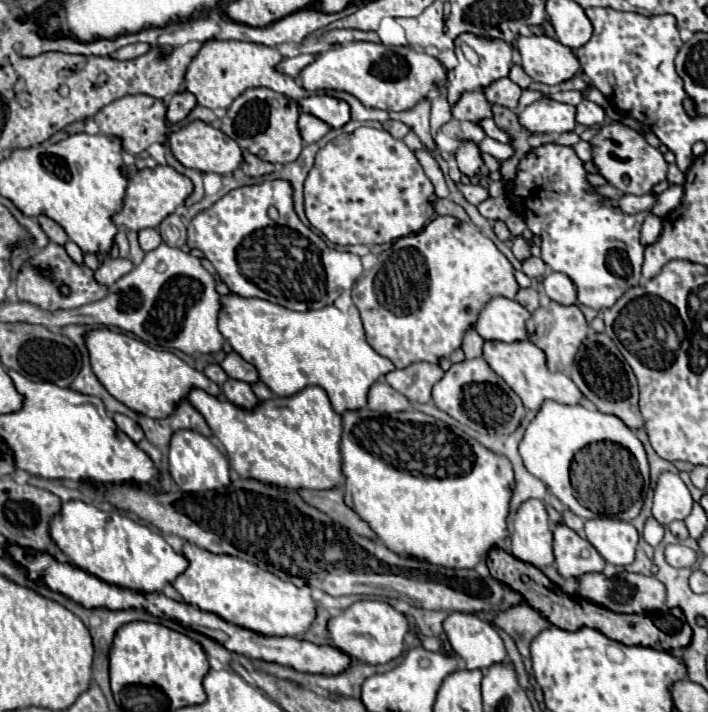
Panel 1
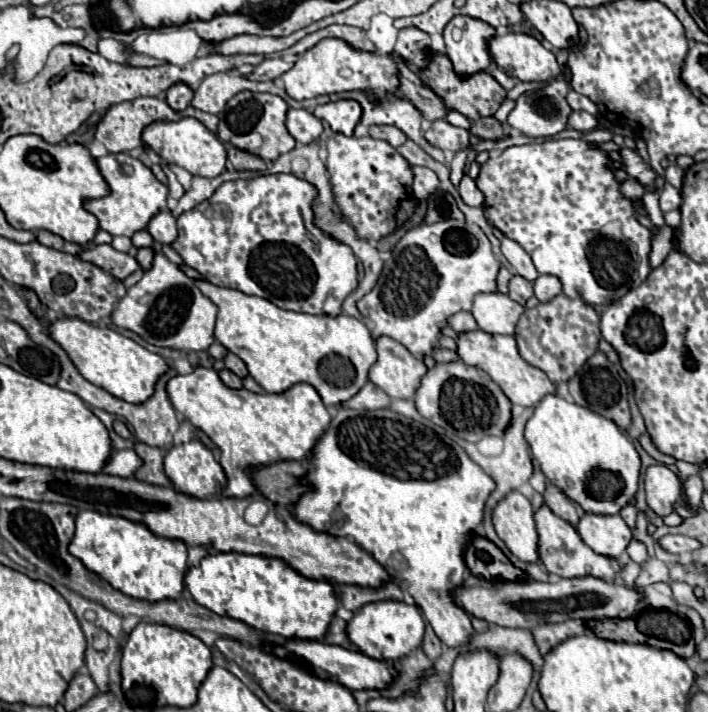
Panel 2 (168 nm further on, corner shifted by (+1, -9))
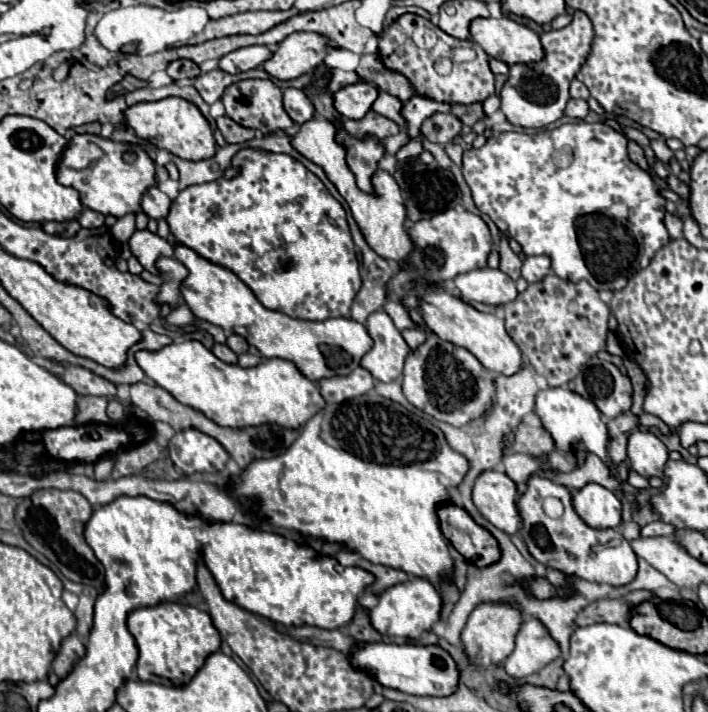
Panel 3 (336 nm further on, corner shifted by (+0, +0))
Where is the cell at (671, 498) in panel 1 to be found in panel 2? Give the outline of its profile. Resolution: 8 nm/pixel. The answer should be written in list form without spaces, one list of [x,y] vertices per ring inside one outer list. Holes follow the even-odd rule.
[[[653,464],[645,470],[643,486],[647,504],[655,510],[655,514],[665,516],[673,512],[673,502],[681,496],[681,482],[675,472],[671,472],[665,464]]]

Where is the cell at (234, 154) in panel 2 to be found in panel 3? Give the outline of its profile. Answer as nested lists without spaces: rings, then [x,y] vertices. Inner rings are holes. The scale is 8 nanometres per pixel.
[[[226,115],[220,117],[220,119],[216,119],[216,125],[218,125],[218,129],[222,131],[222,135],[224,135],[224,139],[226,139],[228,143],[244,143],[244,141],[254,139],[254,135],[256,135],[256,131],[246,129],[246,127],[234,123],[234,121],[232,121],[230,117],[226,117]]]

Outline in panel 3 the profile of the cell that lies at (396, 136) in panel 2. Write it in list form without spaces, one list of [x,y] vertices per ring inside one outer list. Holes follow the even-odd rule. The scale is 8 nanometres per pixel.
[[[368,111],[368,113],[366,113],[362,119],[358,119],[358,121],[344,119],[344,121],[342,121],[342,127],[344,127],[350,135],[354,135],[354,137],[358,137],[358,139],[362,139],[366,133],[370,133],[370,135],[374,135],[374,137],[380,139],[380,141],[386,139],[386,137],[390,137],[390,135],[396,135],[396,133],[400,131],[394,121],[382,117],[382,115],[374,113],[374,111]]]

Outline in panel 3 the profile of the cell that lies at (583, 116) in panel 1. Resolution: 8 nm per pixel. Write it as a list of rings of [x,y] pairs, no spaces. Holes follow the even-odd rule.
[[[570,99],[566,105],[566,115],[574,119],[584,119],[590,113],[590,107],[584,99]]]

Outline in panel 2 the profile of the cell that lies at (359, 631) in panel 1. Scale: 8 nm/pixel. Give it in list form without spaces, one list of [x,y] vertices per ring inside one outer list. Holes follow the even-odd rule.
[[[381,600],[365,604],[355,612],[347,626],[349,640],[367,656],[377,660],[395,660],[421,646],[425,634],[425,620],[415,604],[405,604],[397,600]]]

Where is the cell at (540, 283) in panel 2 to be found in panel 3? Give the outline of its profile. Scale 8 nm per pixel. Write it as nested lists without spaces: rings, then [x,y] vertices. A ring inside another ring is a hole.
[[[538,255],[538,257],[528,257],[522,265],[522,277],[528,283],[538,283],[540,279],[544,279],[544,275],[550,273],[550,259],[546,255]]]

